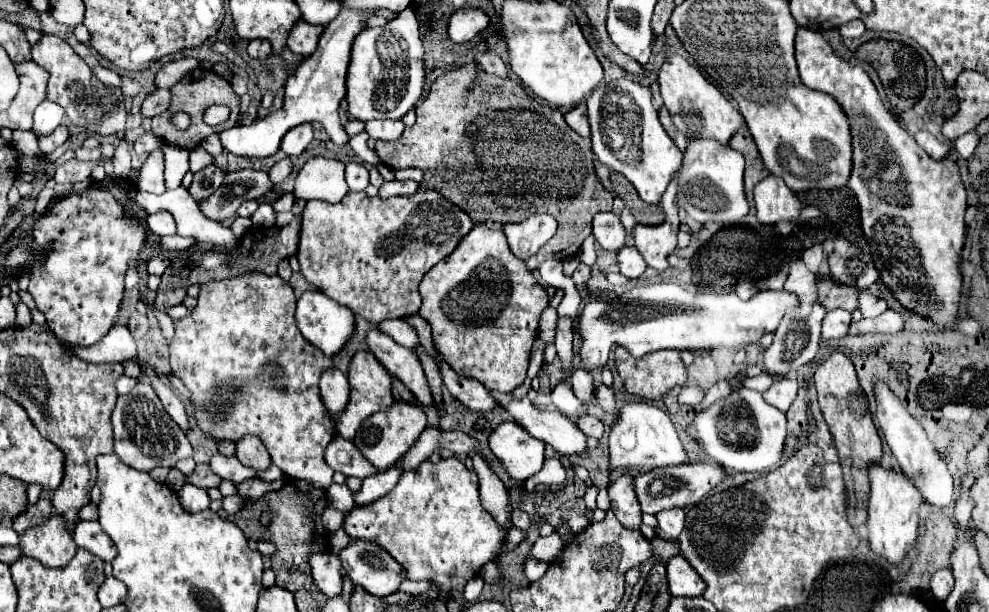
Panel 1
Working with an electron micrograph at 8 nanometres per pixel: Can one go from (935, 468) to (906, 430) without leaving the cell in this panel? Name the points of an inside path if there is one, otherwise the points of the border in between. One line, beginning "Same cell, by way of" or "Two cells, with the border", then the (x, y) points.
Same cell, by way of (913, 452)

